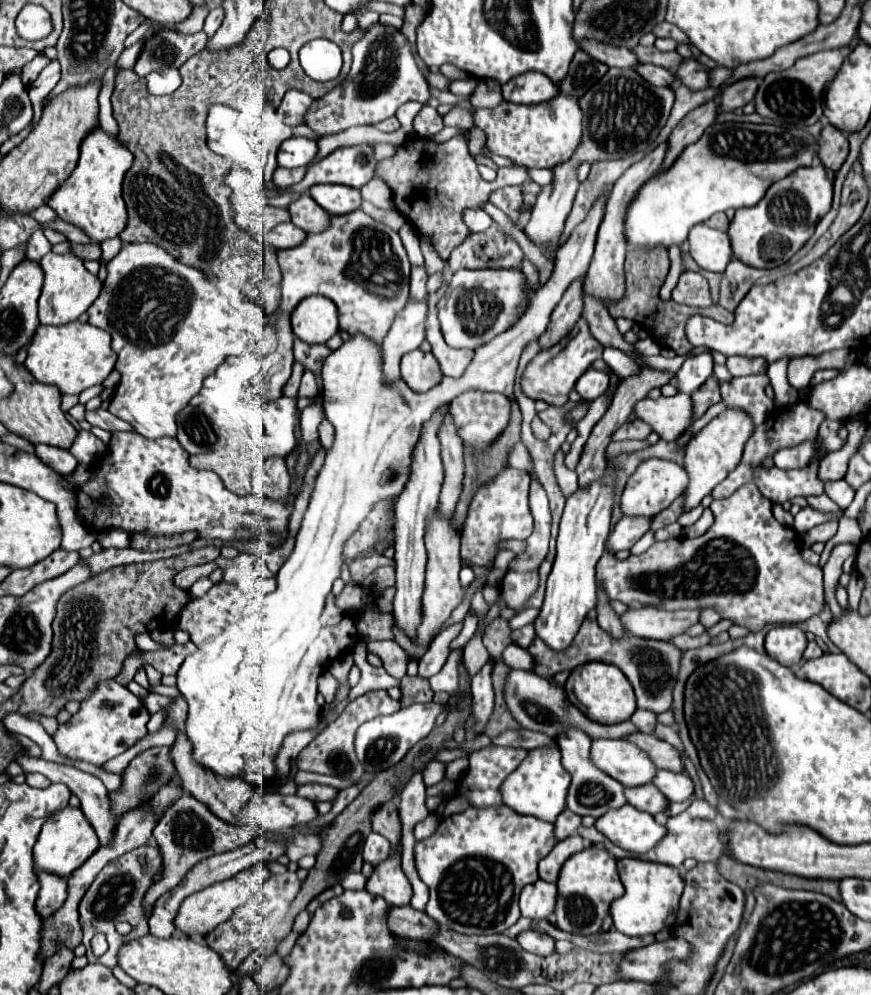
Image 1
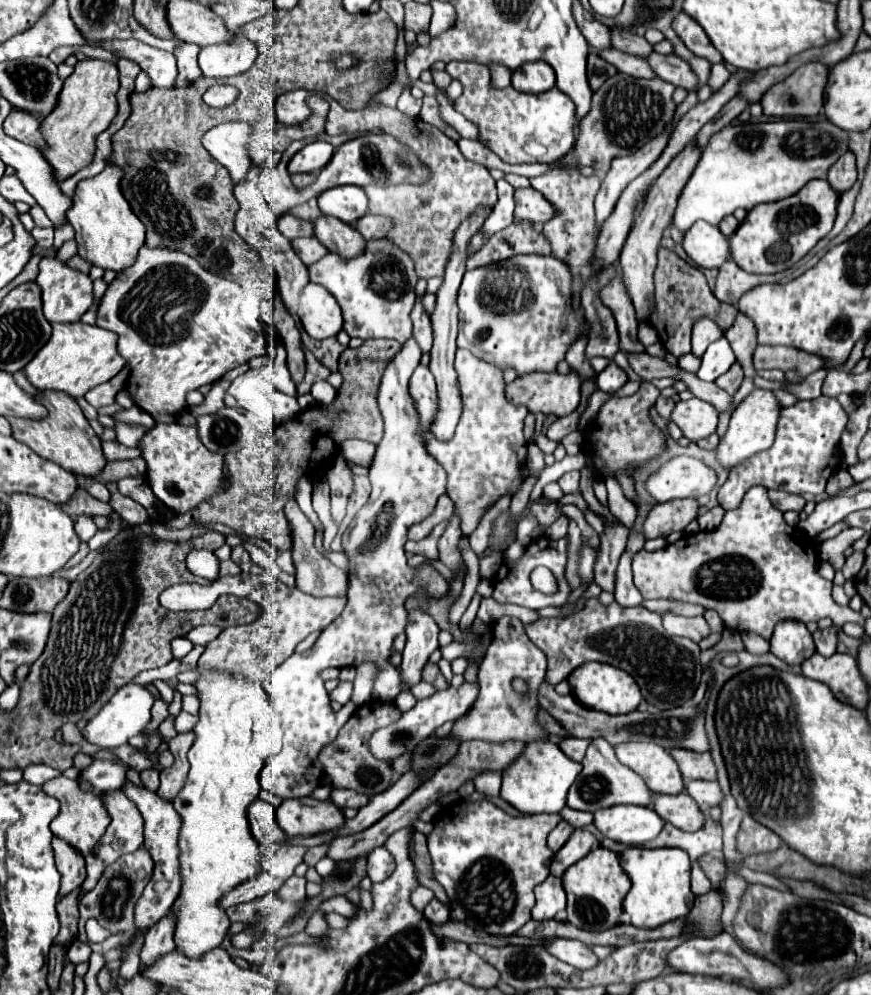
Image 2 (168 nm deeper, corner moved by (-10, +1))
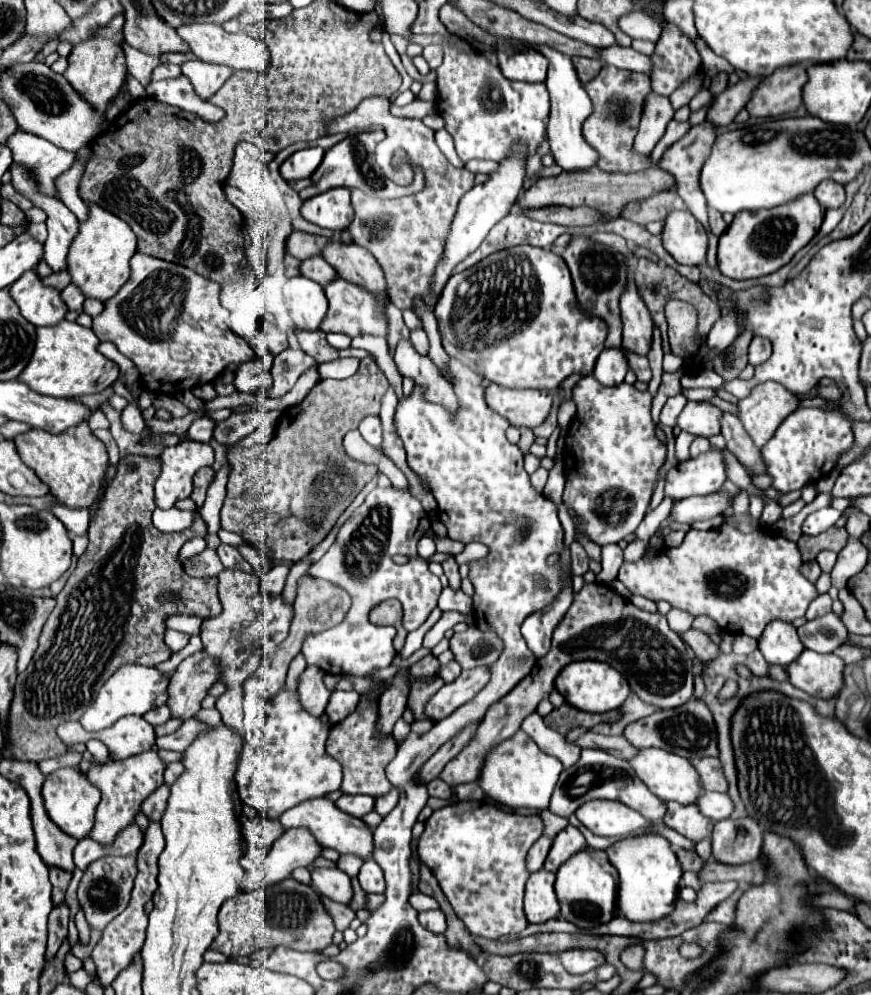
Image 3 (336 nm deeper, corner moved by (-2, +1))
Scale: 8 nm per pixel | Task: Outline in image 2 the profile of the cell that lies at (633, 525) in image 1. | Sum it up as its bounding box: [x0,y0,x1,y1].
[641,499,697,539]

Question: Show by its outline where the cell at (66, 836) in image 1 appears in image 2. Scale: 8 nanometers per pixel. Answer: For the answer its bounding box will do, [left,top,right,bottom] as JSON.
[43,775,109,857]

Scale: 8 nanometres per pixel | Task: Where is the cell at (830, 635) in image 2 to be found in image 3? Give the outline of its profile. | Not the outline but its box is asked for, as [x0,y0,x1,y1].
[797,613,849,653]

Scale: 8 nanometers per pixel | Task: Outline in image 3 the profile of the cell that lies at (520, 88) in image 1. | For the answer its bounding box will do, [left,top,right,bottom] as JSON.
[497,47,547,83]

